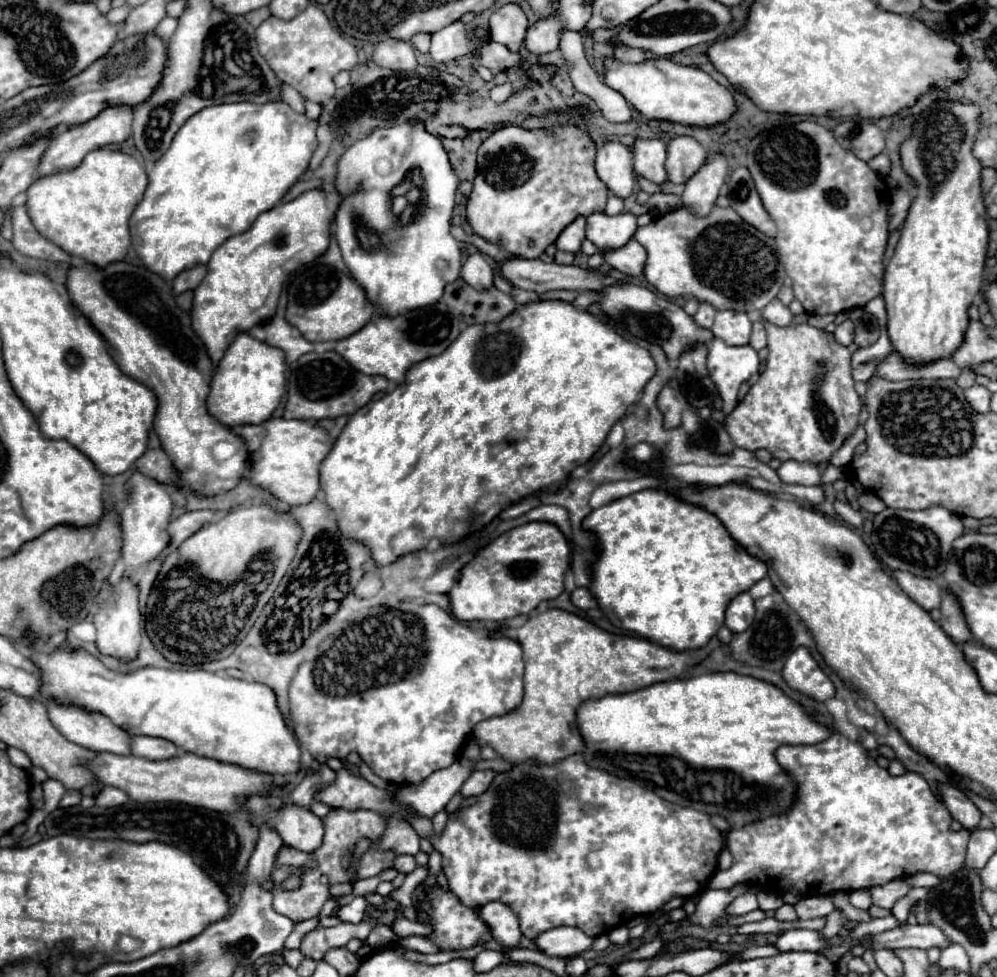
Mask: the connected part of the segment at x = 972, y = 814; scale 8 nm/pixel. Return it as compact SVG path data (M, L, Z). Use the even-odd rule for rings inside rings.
M941 784L939 792L943 796L943 802L947 806L947 810L951 812L951 816L967 830L975 830L979 826L981 820L981 812L979 808L957 788L949 786L949 784Z

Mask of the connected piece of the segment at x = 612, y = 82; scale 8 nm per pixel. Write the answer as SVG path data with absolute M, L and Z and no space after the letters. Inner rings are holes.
M605 60L605 84L621 92L645 118L667 120L687 126L715 126L727 122L737 110L737 102L729 88L715 82L703 70L689 70L689 66L671 60L645 60L641 64L621 64Z

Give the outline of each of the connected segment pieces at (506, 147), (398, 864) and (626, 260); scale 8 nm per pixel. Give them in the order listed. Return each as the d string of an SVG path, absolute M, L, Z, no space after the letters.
M517 126L493 132L477 150L477 176L465 210L465 218L473 228L473 234L481 234L487 242L505 246L509 254L517 254L519 258L539 258L577 216L589 216L597 210L605 210L607 186L597 178L593 162L593 140L573 126L557 128L555 136L543 130L529 132Z
M395 856L393 868L395 868L397 872L401 872L401 874L411 874L411 872L417 868L415 856Z
M633 238L627 246L619 250L607 250L605 262L627 276L641 276L645 268L645 248Z

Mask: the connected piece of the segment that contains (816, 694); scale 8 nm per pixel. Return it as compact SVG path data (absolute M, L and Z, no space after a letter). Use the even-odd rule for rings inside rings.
M797 648L783 666L783 680L797 692L817 700L825 702L835 698L833 682L827 678L827 674L819 668L819 664L813 660L807 648Z

